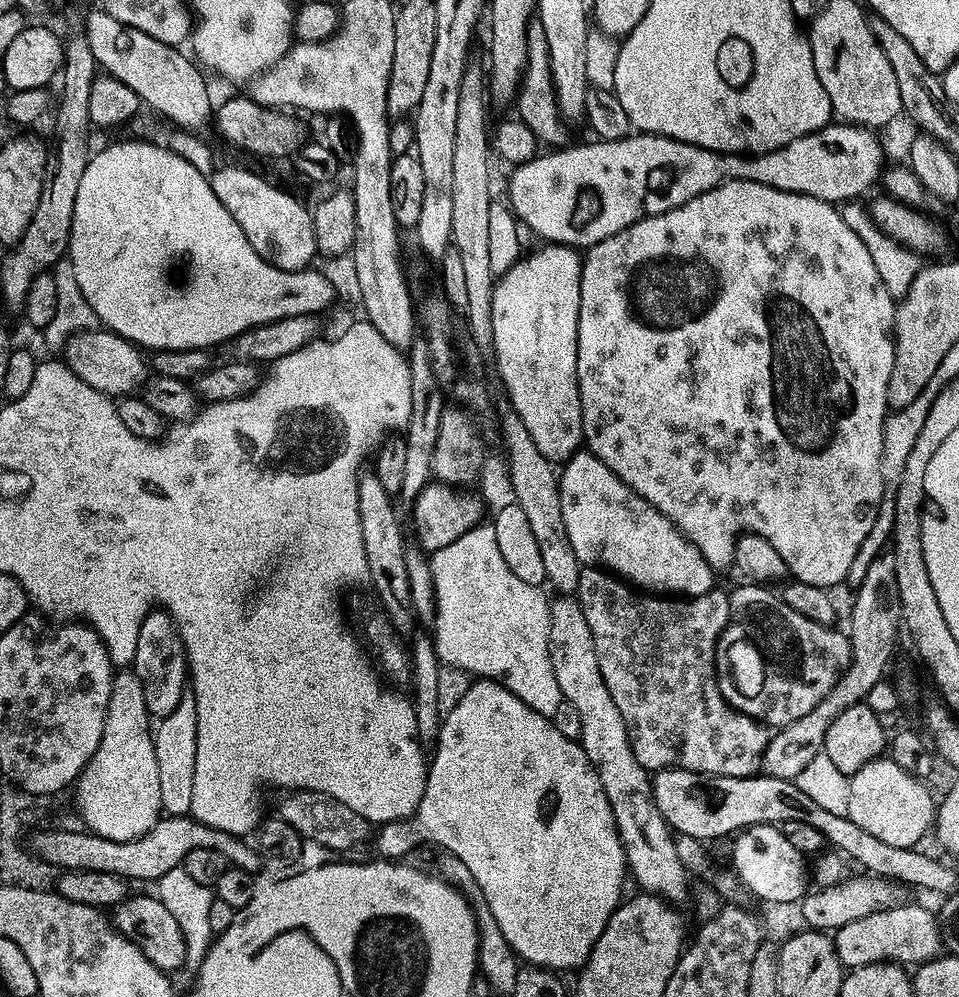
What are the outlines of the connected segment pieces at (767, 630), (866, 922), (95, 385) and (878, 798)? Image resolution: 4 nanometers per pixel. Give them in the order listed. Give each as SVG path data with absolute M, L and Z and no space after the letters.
M751 582L745 585L736 596L734 592L734 619L716 643L716 681L731 708L769 729L779 730L809 714L838 683L851 662L851 642L843 631L835 632L835 627L802 618L798 610L790 610L775 591Z
M918 902L896 909L868 914L848 922L834 932L834 943L840 963L845 969L869 968L871 964L891 962L901 966L919 966L941 955L940 921L937 913L923 908Z
M107 330L78 332L69 337L62 349L62 359L71 372L86 382L86 386L109 398L139 393L150 376L145 353L129 340L122 339L117 332Z
M889 758L870 761L848 781L850 806L847 817L862 830L890 846L915 849L924 835L929 835L938 811L937 801L923 779L912 777Z

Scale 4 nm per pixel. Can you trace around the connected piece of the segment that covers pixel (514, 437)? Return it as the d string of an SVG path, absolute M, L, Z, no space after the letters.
M504 402L500 408L500 436L504 439L506 459L510 482L513 483L516 504L522 506L526 519L538 542L542 563L546 566L546 581L557 588L557 593L572 594L578 586L581 563L578 554L574 554L574 546L570 546L570 534L566 534L566 522L562 522L562 502L560 501L560 485L558 472L553 461L544 457L542 450L534 446L534 438L530 438L530 430L526 430L526 422L518 418L512 405Z

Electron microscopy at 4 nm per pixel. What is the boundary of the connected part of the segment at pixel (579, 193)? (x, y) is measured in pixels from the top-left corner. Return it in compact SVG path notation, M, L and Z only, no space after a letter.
M829 122L824 127L819 128L817 132L806 134L802 138L796 138L794 142L790 142L781 148L775 148L769 152L757 152L755 154L744 155L743 153L727 153L720 151L706 150L704 147L696 147L690 143L683 143L680 140L670 139L668 136L658 136L652 133L629 134L626 137L614 141L608 140L591 140L586 144L574 146L574 144L551 151L552 154L543 154L535 156L530 161L517 165L508 184L509 207L514 216L525 226L525 224L538 235L542 236L546 241L553 244L564 244L575 249L586 250L600 241L604 241L607 237L628 228L630 225L643 219L645 216L656 216L658 213L664 213L666 210L676 209L680 205L684 205L690 198L696 197L700 193L708 192L712 188L724 183L727 180L744 180L750 182L758 182L762 186L770 186L777 188L783 192L797 192L803 196L813 196L819 200L825 200L827 204L839 205L841 202L852 202L871 186L872 183L879 181L882 176L882 167L880 168L880 155L883 154L884 148L880 145L880 140L875 131L870 128L861 128L859 124L849 124L847 122Z

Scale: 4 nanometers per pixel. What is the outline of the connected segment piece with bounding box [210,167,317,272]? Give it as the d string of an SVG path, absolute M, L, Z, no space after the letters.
M217 167L210 176L210 183L218 202L222 202L222 206L226 206L226 210L230 210L234 222L238 222L238 226L242 226L242 234L246 234L250 246L254 246L256 253L264 260L268 260L276 268L291 272L298 272L313 263L312 256L315 257L317 251L312 213L308 208L304 209L290 193L275 188L270 181L263 180L258 173L251 172L248 168Z

